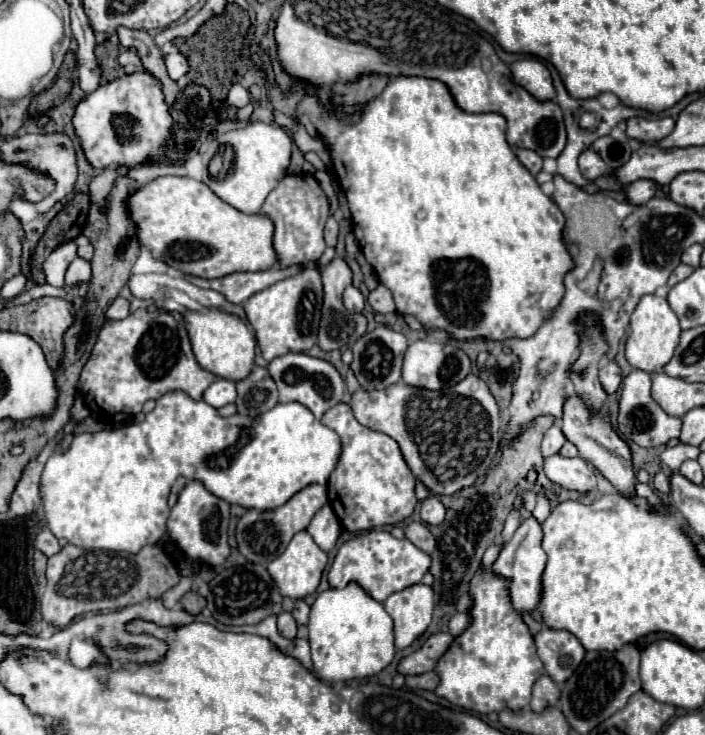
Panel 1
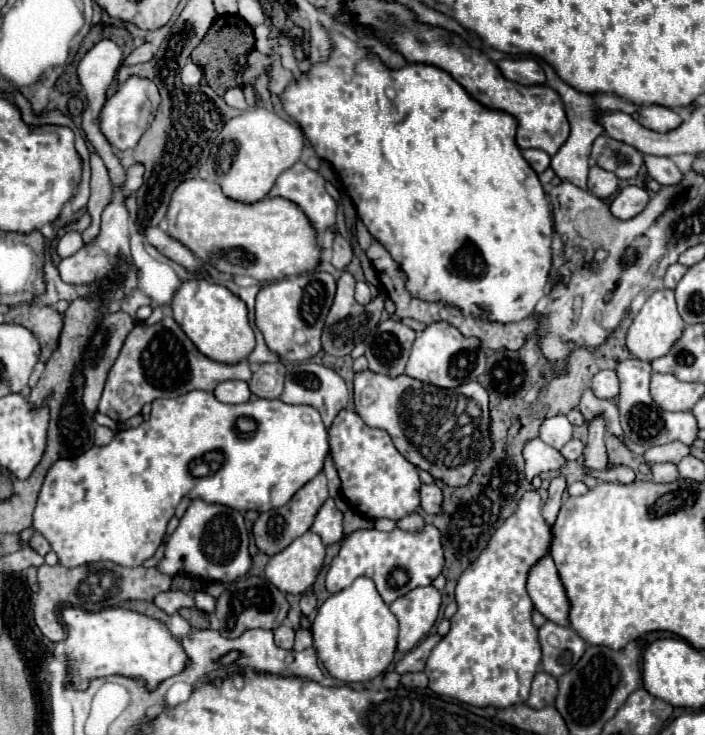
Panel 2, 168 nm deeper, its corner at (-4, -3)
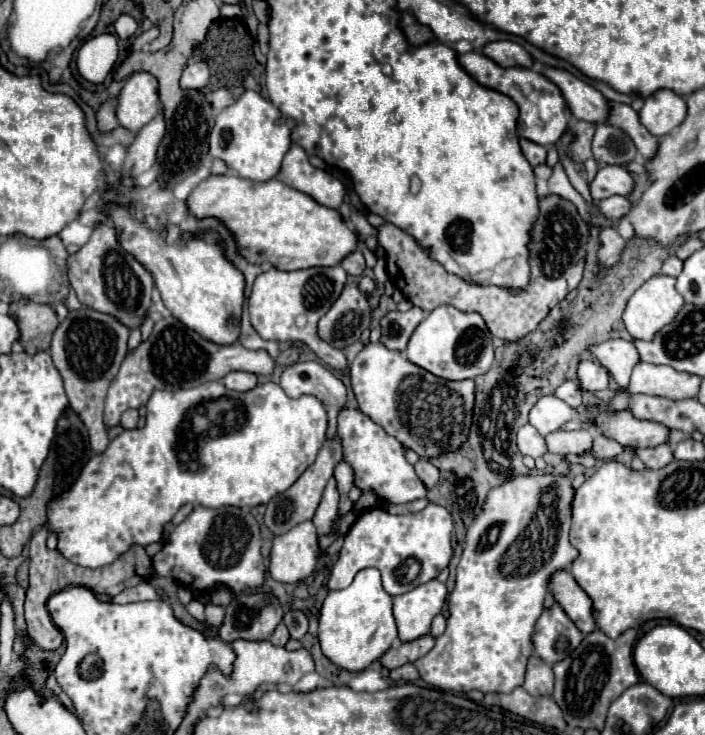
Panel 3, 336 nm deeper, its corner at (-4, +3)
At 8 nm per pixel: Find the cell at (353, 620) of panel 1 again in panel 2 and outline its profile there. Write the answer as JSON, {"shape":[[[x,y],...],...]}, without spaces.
{"shape":[[[356,578],[352,586],[332,594],[316,614],[312,624],[314,648],[330,676],[342,682],[368,682],[380,676],[394,658],[398,640],[398,620],[380,598],[370,578]]]}

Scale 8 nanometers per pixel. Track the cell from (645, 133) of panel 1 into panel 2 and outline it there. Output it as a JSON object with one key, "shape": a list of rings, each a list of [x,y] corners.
{"shape":[[[652,104],[640,112],[638,122],[656,132],[670,132],[682,124],[682,118],[672,108]]]}

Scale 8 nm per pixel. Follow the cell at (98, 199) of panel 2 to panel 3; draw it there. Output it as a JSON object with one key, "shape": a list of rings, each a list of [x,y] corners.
{"shape":[[[114,102],[102,104],[102,108],[98,110],[98,132],[110,134],[116,126],[118,126],[118,120],[116,120],[116,112],[114,112]]]}

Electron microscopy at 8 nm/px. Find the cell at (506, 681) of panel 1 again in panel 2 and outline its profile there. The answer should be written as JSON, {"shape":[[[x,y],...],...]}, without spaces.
{"shape":[[[526,490],[524,496],[520,498],[518,502],[518,508],[516,512],[506,518],[502,522],[502,526],[492,534],[492,538],[488,540],[486,548],[480,550],[478,558],[462,572],[462,576],[458,578],[458,584],[456,584],[456,604],[458,604],[458,612],[452,616],[450,620],[450,632],[438,642],[438,646],[432,650],[428,662],[426,662],[426,668],[424,668],[424,674],[428,676],[428,686],[430,690],[434,690],[436,694],[440,696],[448,696],[448,698],[454,698],[458,702],[464,702],[464,704],[472,704],[472,706],[494,706],[494,708],[508,708],[508,706],[514,706],[514,704],[524,704],[528,700],[528,692],[530,692],[530,684],[532,684],[532,678],[534,674],[538,672],[540,668],[540,660],[542,660],[542,650],[540,650],[540,644],[538,644],[538,632],[536,632],[536,626],[532,624],[532,610],[534,610],[534,604],[526,592],[526,580],[528,580],[528,572],[530,568],[542,558],[542,556],[548,556],[550,554],[550,546],[552,546],[552,540],[554,540],[554,534],[552,534],[552,526],[546,524],[546,520],[542,518],[542,498],[540,498],[540,492],[538,490]]]}

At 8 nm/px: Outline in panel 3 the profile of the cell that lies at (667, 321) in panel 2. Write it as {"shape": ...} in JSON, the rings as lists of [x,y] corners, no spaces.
{"shape":[[[654,276],[648,282],[644,282],[634,296],[628,300],[624,310],[624,326],[630,332],[632,340],[652,340],[668,322],[676,318],[676,314],[682,310],[684,300],[676,290],[676,280],[670,276]]]}

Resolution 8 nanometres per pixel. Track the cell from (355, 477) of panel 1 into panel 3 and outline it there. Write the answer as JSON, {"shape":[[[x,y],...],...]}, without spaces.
{"shape":[[[344,408],[338,414],[338,436],[342,440],[344,446],[344,462],[348,462],[354,468],[354,486],[362,492],[372,492],[374,496],[378,496],[380,500],[384,500],[386,504],[406,504],[418,498],[426,496],[426,488],[420,482],[420,478],[414,472],[414,466],[408,464],[406,456],[404,456],[404,446],[390,434],[384,432],[382,426],[378,426],[376,422],[372,422],[366,414],[362,414],[360,410],[350,410]]]}

